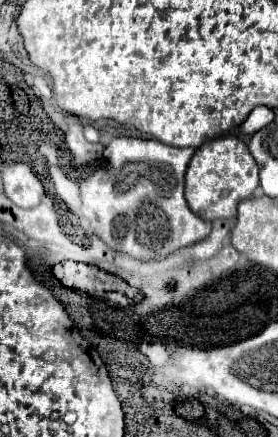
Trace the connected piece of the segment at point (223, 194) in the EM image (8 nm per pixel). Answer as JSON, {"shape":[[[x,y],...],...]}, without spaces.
{"shape":[[[225,135],[199,147],[185,175],[185,199],[191,211],[207,221],[237,217],[237,205],[243,197],[251,197],[259,185],[257,163],[251,157],[245,141],[235,135]]]}

